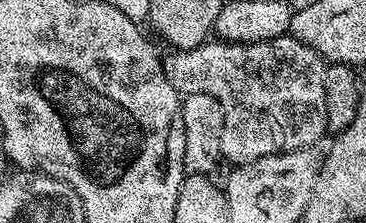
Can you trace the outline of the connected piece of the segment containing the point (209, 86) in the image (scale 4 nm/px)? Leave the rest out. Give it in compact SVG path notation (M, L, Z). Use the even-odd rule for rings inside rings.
M290 33L281 37L273 37L269 41L257 41L256 43L208 41L188 51L172 50L167 54L171 55L164 54L162 56L163 72L169 77L169 81L175 86L176 91L183 95L192 95L193 93L212 95L221 105L221 113L225 117L225 125L221 129L221 156L226 162L228 159L231 165L252 163L261 157L280 155L283 151L298 151L300 149L310 148L327 131L327 118L325 117L325 69L328 64L313 49L309 49L309 45L297 41Z

